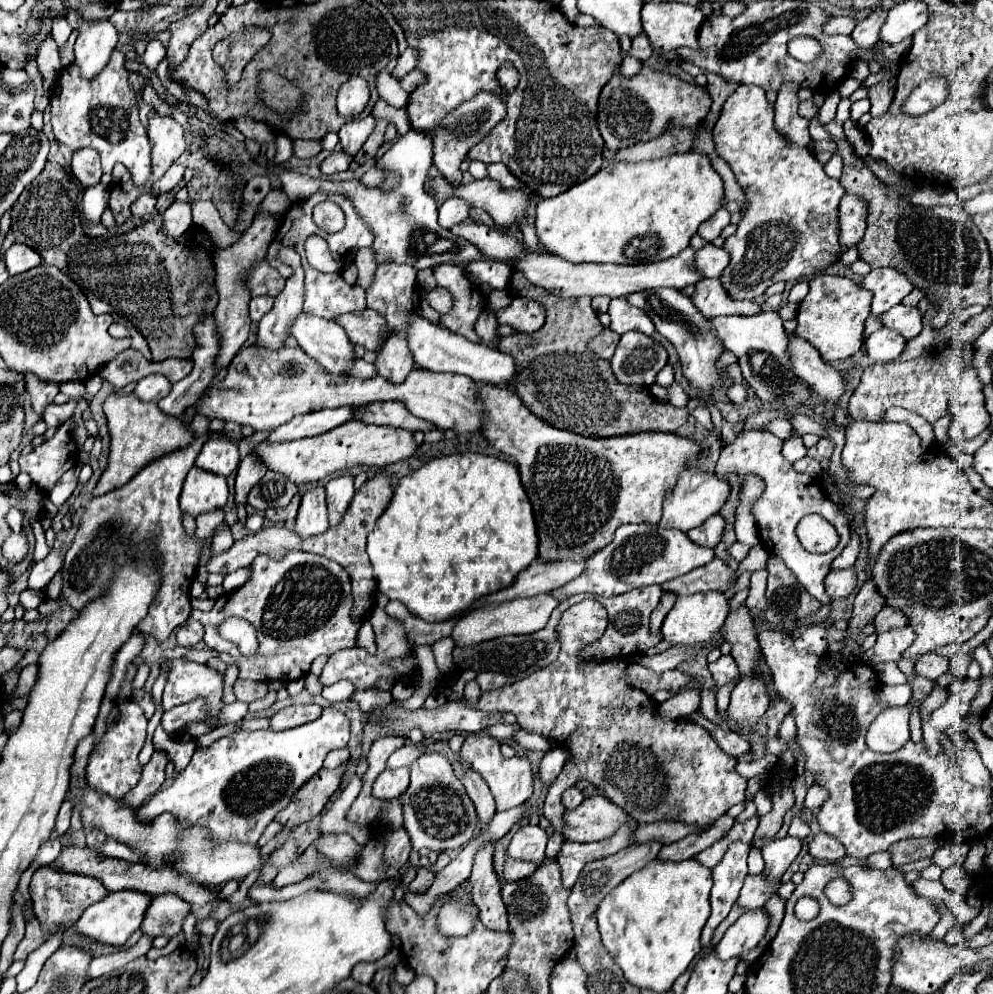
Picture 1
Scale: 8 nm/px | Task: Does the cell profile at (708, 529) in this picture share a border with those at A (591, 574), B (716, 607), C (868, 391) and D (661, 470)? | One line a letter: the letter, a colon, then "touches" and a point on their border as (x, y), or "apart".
A: touches (695, 542)
B: apart
C: apart
D: apart

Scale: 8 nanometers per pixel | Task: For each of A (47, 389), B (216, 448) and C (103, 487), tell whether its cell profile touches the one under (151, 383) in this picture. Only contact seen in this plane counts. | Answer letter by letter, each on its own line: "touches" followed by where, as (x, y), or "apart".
A: apart
B: apart
C: touches (142, 400)

